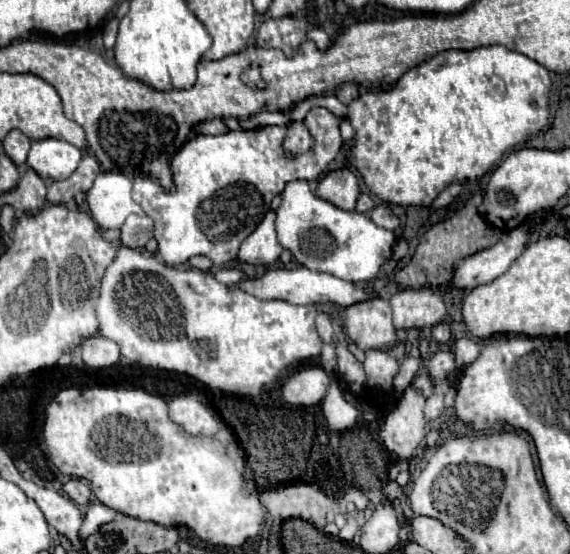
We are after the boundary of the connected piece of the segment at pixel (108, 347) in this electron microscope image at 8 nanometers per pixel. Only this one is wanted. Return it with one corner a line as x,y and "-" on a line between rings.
90,337
82,343
82,359
92,369
112,367
120,359
120,349
114,341
106,337

